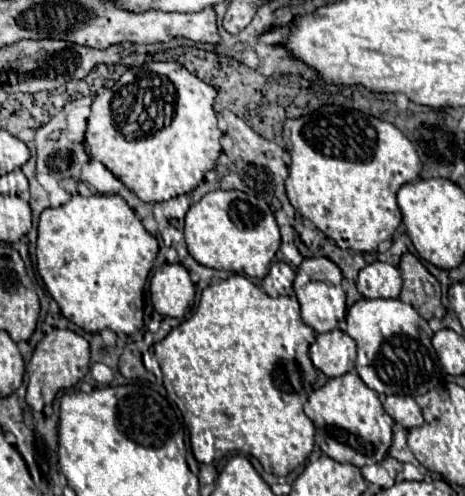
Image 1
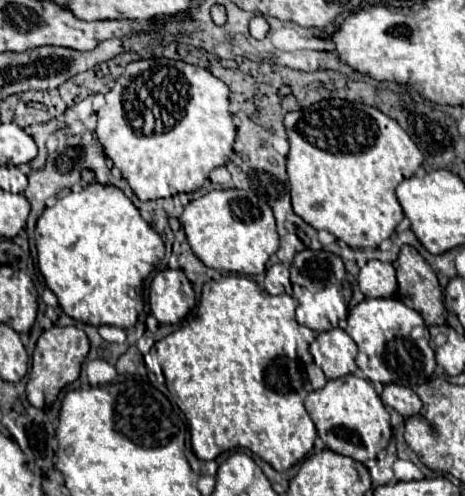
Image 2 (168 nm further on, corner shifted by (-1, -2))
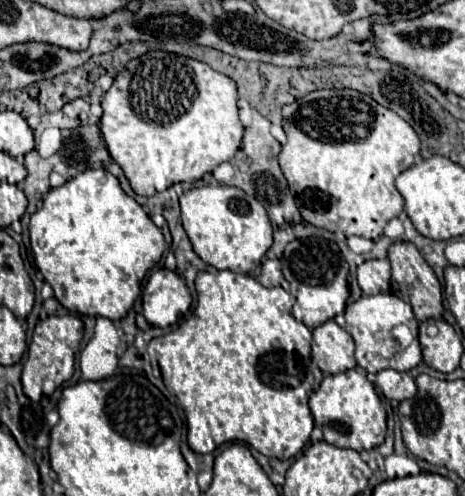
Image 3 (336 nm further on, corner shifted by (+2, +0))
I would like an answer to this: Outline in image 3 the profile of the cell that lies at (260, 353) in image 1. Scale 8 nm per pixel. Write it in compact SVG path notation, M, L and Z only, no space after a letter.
M220 270L216 274L212 272L200 272L196 276L196 292L198 292L198 306L194 308L192 316L188 320L184 320L178 330L162 336L162 338L152 339L146 347L146 352L150 357L158 357L158 363L162 375L163 382L167 388L171 388L178 404L182 406L184 414L186 414L186 422L188 422L188 444L194 452L198 454L211 453L216 446L224 444L224 442L232 442L232 440L240 440L246 442L248 446L256 448L260 454L268 456L268 458L278 458L278 460L290 460L294 456L298 456L306 442L310 440L312 434L312 414L308 408L308 386L306 382L306 374L310 370L310 342L312 342L312 332L302 324L296 322L292 316L292 306L294 306L294 296L290 296L284 288L266 288L262 284L258 284L256 278L246 276L246 274L236 274L230 270Z

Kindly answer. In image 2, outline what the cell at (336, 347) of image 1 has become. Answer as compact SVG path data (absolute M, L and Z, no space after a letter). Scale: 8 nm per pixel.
M341 328L317 334L315 342L311 344L311 354L315 358L315 364L325 372L327 378L359 374L359 368L355 364L357 344Z

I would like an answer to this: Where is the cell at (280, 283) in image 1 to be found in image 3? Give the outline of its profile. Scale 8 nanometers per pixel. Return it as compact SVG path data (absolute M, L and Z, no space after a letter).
M268 258L268 260L264 260L262 272L260 272L260 276L258 276L258 282L260 282L262 286L268 286L268 288L280 286L280 282L282 282L282 270L280 270L280 260L278 260L278 258Z

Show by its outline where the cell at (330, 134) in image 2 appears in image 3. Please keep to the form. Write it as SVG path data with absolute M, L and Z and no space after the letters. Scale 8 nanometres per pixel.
M346 88L310 92L284 106L282 116L288 142L282 146L278 160L302 218L328 232L342 232L344 236L356 234L368 240L380 238L384 234L384 226L404 210L404 198L396 190L394 180L416 162L420 152L420 138L412 126L370 96Z

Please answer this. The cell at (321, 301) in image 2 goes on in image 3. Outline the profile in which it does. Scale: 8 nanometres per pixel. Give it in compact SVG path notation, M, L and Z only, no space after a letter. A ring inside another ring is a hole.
M324 238L294 240L284 250L282 272L296 296L292 316L298 322L306 324L308 328L316 328L316 326L324 324L326 320L332 320L340 312L345 311L346 300L350 296L346 280L348 264L344 262L344 256L340 254L340 248L334 242L328 242ZM332 252L336 252L336 256L332 256Z

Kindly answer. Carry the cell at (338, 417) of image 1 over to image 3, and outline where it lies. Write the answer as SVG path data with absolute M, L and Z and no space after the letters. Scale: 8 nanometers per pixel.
M346 370L340 374L324 376L320 388L310 396L310 412L314 416L314 426L322 430L328 444L364 452L384 442L386 410L374 390L374 384L362 372Z

